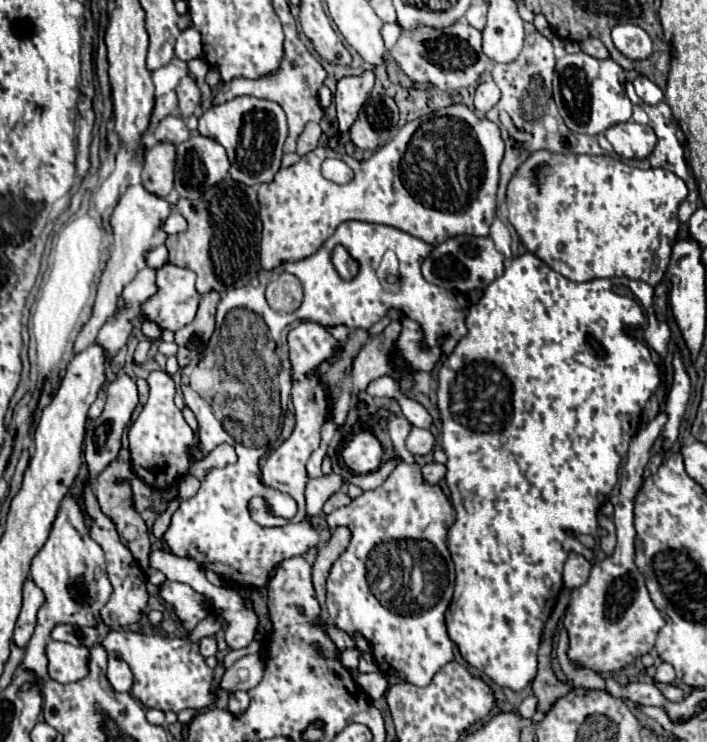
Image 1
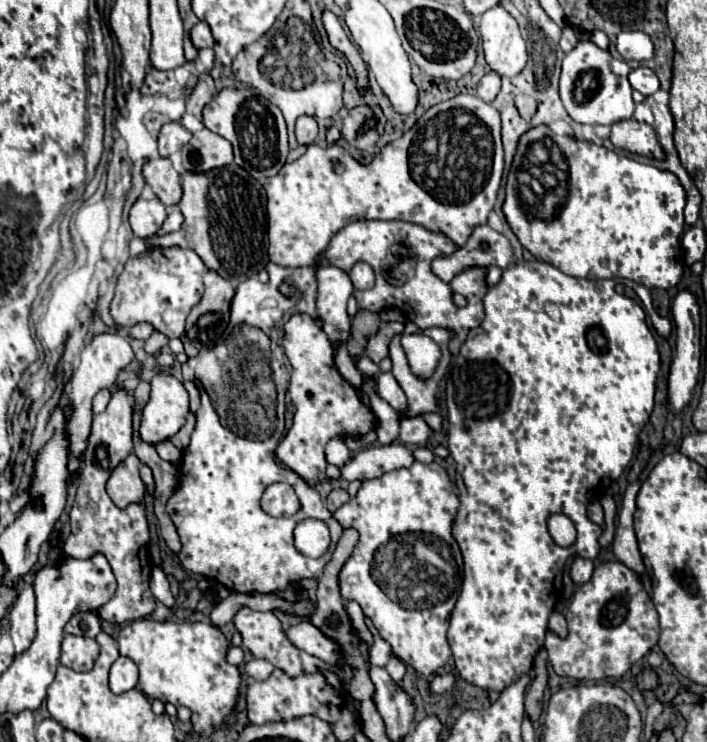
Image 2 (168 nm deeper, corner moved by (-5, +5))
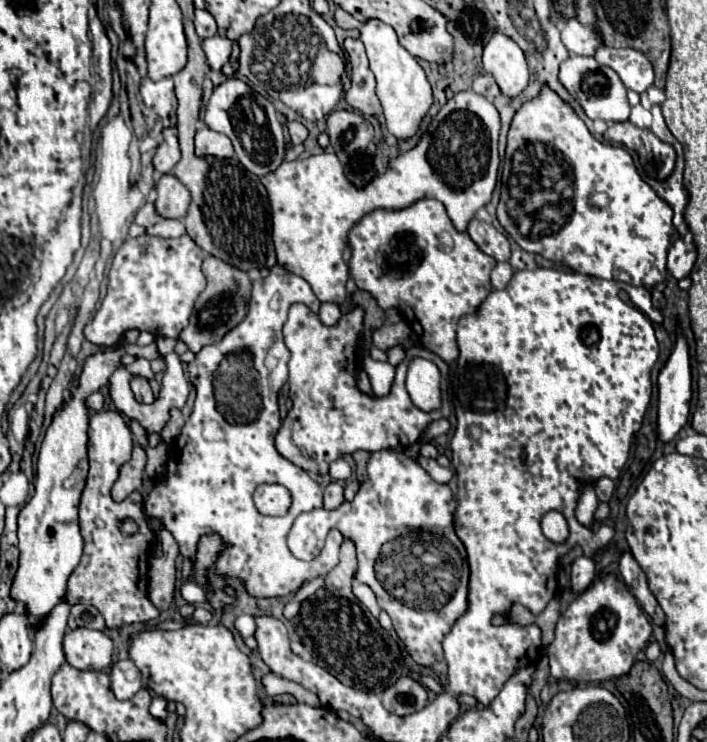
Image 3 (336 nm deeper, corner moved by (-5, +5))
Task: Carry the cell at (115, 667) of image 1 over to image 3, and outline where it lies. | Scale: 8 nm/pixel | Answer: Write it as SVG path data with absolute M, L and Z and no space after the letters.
M119 660L111 668L111 690L117 700L129 700L141 690L141 672L139 668L129 660Z

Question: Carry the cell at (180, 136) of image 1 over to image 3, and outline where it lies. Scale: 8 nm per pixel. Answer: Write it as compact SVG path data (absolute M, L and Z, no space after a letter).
M165 136L165 140L159 144L157 154L153 158L153 166L157 172L161 174L171 174L173 166L179 162L181 152L179 152L179 144L177 144L177 136Z

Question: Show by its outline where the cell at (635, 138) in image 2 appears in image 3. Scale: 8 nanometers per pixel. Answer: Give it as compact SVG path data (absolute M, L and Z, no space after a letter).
M615 122L603 132L607 142L619 142L639 154L641 168L657 180L667 180L675 168L675 150L659 140L651 130L641 130L631 122Z

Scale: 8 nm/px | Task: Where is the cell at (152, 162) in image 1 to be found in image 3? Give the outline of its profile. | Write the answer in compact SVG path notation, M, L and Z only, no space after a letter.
M173 174L161 176L155 200L155 208L161 218L175 218L175 220L185 218L189 202L191 202L189 190Z

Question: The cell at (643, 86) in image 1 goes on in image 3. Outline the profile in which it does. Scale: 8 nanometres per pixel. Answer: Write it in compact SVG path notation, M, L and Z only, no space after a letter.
M601 46L595 52L595 60L603 66L613 68L629 90L641 94L653 84L653 66L647 56L635 48Z

